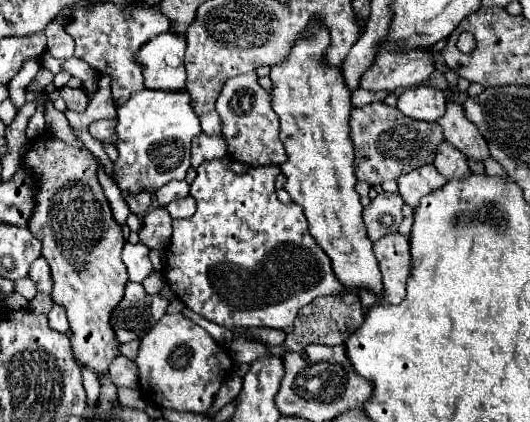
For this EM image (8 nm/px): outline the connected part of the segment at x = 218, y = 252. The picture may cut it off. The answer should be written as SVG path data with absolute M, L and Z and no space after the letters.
M224 157L218 161L202 163L202 167L196 171L198 175L190 185L190 195L196 199L198 209L190 219L174 219L174 233L164 267L166 283L188 309L228 329L286 329L294 323L296 313L316 297L346 291L334 277L328 255L308 233L302 207L296 203L284 205L276 199L274 183L280 173L276 165L270 169L250 167L244 175L236 175L230 171L228 159Z

